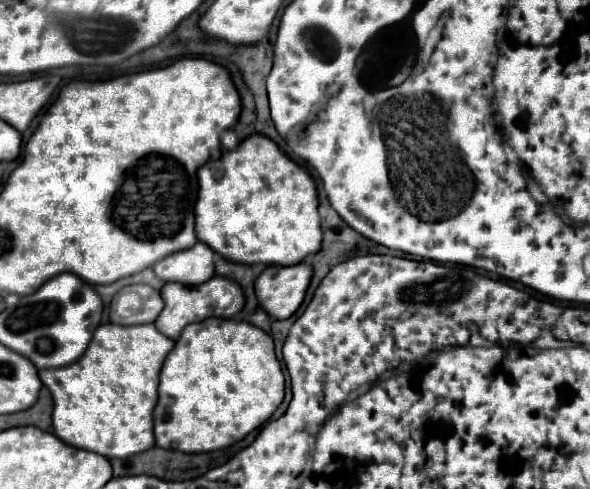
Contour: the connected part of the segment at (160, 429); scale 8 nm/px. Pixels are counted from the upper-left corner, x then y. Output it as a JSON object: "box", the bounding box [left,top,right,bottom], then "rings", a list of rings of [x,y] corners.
{"box":[154,319,284,455],"rings":[[[206,319],[200,323],[190,323],[162,365],[158,395],[160,399],[154,419],[156,447],[192,455],[234,445],[250,431],[266,423],[284,399],[284,375],[274,355],[272,337],[250,323],[236,323],[228,319]]]}

